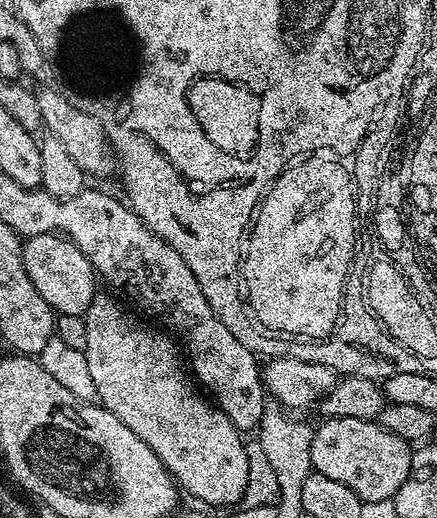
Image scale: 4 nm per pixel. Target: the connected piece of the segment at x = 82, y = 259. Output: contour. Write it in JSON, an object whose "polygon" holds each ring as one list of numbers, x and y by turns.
{"polygon":[[54,232,29,236,23,241,24,265,30,282,46,298,52,311,65,316,74,314,83,316,87,312,90,302,98,295,98,277,92,268,92,263,78,250,73,240]]}

